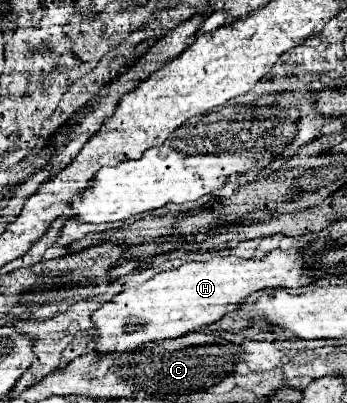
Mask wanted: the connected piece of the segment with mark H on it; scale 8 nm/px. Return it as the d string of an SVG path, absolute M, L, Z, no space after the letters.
M272 250L260 260L224 256L208 262L186 262L180 268L160 272L148 282L116 294L92 314L92 324L98 332L94 336L94 350L128 352L146 344L158 344L166 338L178 338L220 320L256 290L306 286L312 278L304 274L306 268L300 252L302 250Z

